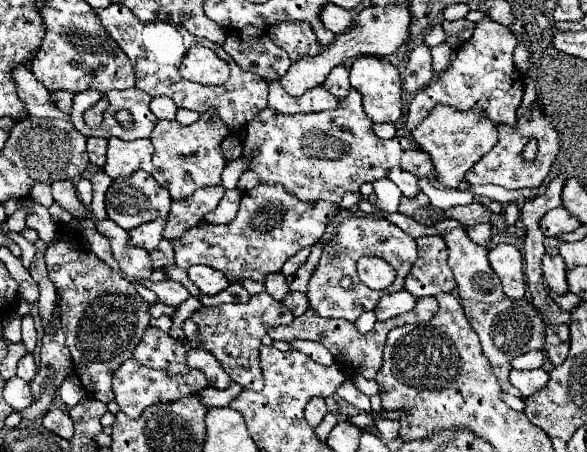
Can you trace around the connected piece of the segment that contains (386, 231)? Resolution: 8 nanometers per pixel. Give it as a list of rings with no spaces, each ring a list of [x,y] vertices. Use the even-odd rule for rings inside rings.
[[[362,216],[348,218],[346,222],[342,222],[338,226],[338,234],[328,242],[328,246],[322,252],[320,264],[308,282],[308,302],[316,310],[316,314],[322,318],[344,318],[344,320],[356,322],[356,318],[362,312],[374,310],[378,300],[384,294],[394,294],[404,288],[404,278],[410,272],[410,268],[414,266],[416,258],[418,258],[416,256],[416,240],[410,238],[408,234],[404,234],[392,222],[376,220],[376,218],[362,218]],[[362,256],[378,256],[378,258],[386,260],[388,264],[392,264],[396,270],[396,280],[382,292],[372,290],[366,284],[362,284],[356,274],[356,262]],[[344,276],[352,278],[352,288],[340,286],[340,280]]]

